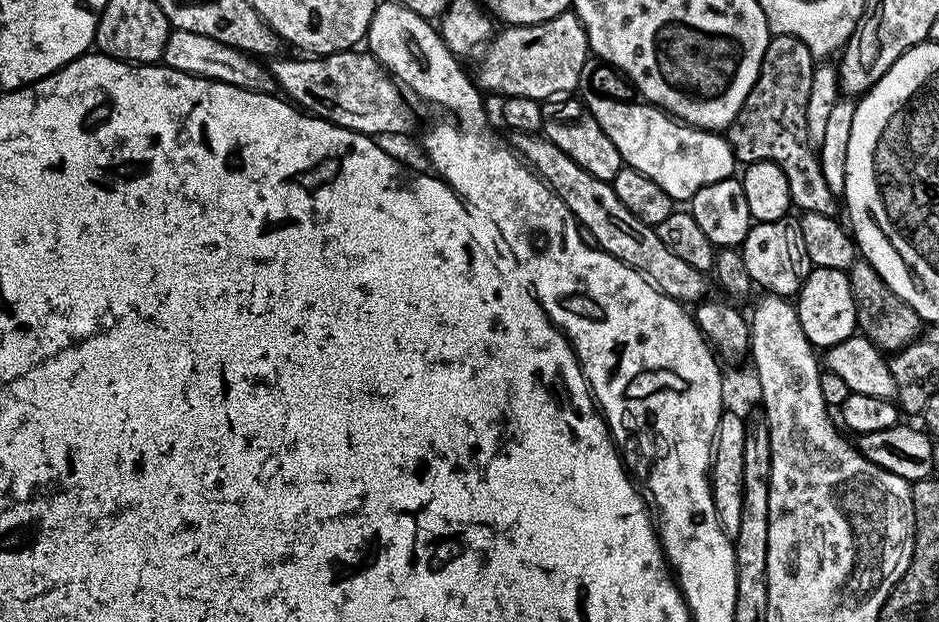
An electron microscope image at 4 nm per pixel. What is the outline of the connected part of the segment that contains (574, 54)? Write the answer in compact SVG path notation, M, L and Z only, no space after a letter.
M569 10L560 12L554 18L543 20L540 24L517 24L497 31L483 49L484 57L480 65L474 71L474 80L485 93L500 92L501 97L521 96L522 98L534 98L541 102L551 101L553 98L572 94L580 87L580 78L585 75L584 68L590 61L590 49L586 30L576 13Z

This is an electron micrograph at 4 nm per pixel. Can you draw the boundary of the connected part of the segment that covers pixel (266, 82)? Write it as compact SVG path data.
M172 28L169 31L162 63L164 67L173 68L182 74L217 80L223 84L244 88L248 92L271 93L274 88L271 71L265 65L263 68L259 59L222 42L214 42L214 38L206 38L206 34L193 34L191 30Z

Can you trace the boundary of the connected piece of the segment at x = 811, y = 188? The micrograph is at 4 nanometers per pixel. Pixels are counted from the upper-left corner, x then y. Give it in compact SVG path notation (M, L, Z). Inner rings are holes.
M772 36L766 54L762 54L758 78L750 94L746 94L742 110L738 110L734 122L728 125L726 139L741 165L763 160L774 162L774 166L786 174L786 182L790 182L790 198L797 209L800 207L801 213L836 216L837 193L826 186L817 149L808 139L806 102L810 102L813 67L814 57L806 42L793 36Z

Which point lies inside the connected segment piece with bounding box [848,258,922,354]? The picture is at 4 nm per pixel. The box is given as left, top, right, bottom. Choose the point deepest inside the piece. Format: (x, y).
(882, 317)

